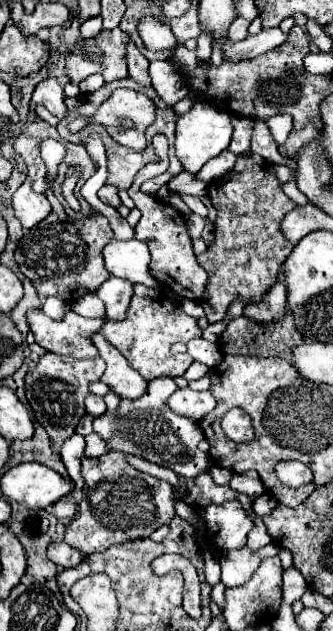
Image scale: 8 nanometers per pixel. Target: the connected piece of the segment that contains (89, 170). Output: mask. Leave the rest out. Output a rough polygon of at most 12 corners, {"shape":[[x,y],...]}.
{"shape":[[67,144],[67,158],[59,174],[67,166],[77,168],[85,178],[95,172],[95,162],[81,144]]}

